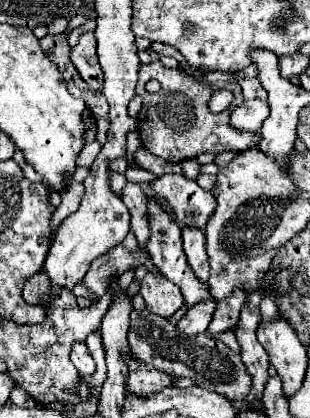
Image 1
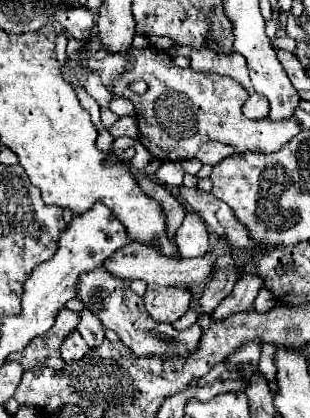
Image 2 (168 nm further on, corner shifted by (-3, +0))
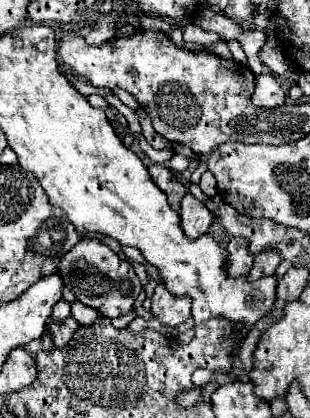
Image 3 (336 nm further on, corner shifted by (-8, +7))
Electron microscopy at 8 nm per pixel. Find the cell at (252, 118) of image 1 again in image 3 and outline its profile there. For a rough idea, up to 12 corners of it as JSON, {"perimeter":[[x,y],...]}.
{"perimeter":[[270,74],[256,76],[252,102],[276,108],[286,102],[282,86]]}

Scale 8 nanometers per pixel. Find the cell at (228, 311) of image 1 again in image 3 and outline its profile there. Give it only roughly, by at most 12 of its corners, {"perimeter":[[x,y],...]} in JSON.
{"perimeter":[[276,250],[256,254],[248,280],[270,276],[282,256]]}

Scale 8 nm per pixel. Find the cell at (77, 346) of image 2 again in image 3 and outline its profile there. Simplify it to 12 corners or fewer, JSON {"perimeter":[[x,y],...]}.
{"perimeter":[[48,318],[46,332],[56,348],[64,348],[78,328],[74,318],[54,322]]}

